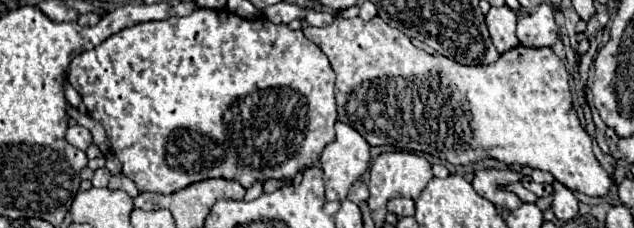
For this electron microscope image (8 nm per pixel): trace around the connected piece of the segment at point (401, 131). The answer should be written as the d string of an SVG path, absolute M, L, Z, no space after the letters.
M336 16L330 26L304 26L302 32L328 56L336 72L338 118L360 132L370 146L388 144L398 150L424 152L454 166L496 158L508 166L514 164L548 170L566 188L586 196L608 194L612 178L592 152L590 136L572 108L568 86L570 74L552 48L528 48L520 44L518 48L502 54L490 66L462 66L444 56L432 56L416 48L406 34L388 26L378 16L372 20L346 20Z

